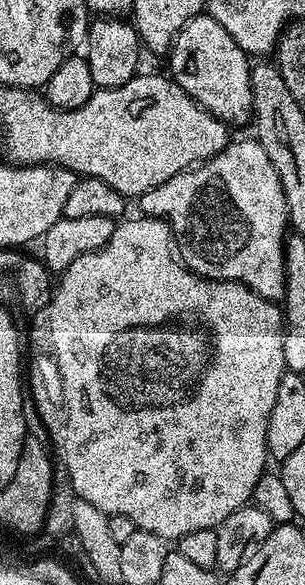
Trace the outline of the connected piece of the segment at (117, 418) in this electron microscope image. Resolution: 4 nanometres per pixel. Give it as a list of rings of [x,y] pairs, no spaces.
[[[125,217],[117,223],[115,233],[111,233],[111,237],[99,249],[95,249],[91,253],[83,253],[83,257],[75,257],[75,261],[71,261],[71,265],[67,265],[65,271],[60,272],[58,281],[51,291],[49,300],[49,331],[51,345],[54,349],[54,357],[58,361],[59,373],[62,374],[63,393],[66,394],[66,425],[63,440],[65,454],[63,460],[67,465],[70,474],[71,485],[74,486],[74,493],[78,499],[90,502],[95,508],[104,511],[107,516],[126,515],[131,517],[131,521],[135,521],[138,528],[157,534],[166,541],[179,541],[187,533],[191,533],[195,529],[215,529],[223,521],[227,521],[227,517],[231,517],[231,513],[235,513],[235,509],[246,506],[252,500],[253,490],[259,481],[259,477],[266,474],[267,456],[267,425],[271,417],[271,409],[275,409],[275,393],[279,393],[279,381],[285,376],[285,354],[283,353],[283,345],[285,344],[285,320],[283,311],[274,300],[264,299],[253,292],[250,287],[245,287],[241,283],[231,283],[228,279],[205,279],[201,275],[197,275],[194,271],[189,270],[184,262],[175,254],[175,247],[169,244],[171,240],[170,232],[167,230],[167,224],[164,219],[151,219],[148,217],[136,217],[137,219],[129,219]]]

